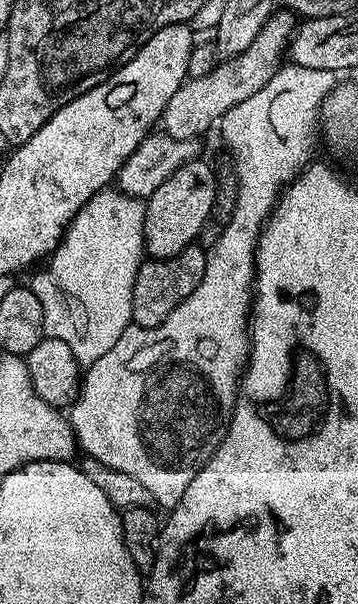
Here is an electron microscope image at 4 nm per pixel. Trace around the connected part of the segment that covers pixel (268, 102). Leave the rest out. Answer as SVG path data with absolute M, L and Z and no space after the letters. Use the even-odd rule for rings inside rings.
M288 62L274 74L274 78L270 78L270 82L266 82L266 86L262 86L262 90L258 90L258 94L250 94L250 98L246 98L246 102L238 102L238 106L234 106L219 120L220 136L228 143L228 148L232 151L233 161L231 160L231 163L236 169L238 190L234 202L234 214L230 218L230 222L226 222L226 230L222 230L222 234L218 234L218 242L207 245L206 274L202 274L202 286L198 286L198 290L194 290L194 294L190 294L190 298L186 298L186 302L179 304L174 310L174 314L170 314L170 318L166 318L166 322L162 322L162 326L153 328L129 326L122 334L122 338L118 338L118 342L114 342L114 346L110 346L110 350L103 352L98 358L98 362L87 365L79 386L79 395L71 402L70 423L72 432L76 435L79 451L84 452L85 457L102 462L102 466L110 466L112 470L122 470L122 474L131 474L137 482L142 482L142 486L146 486L146 490L150 490L153 501L157 505L160 503L164 510L171 510L182 498L182 494L186 494L186 486L190 486L190 482L194 482L194 474L198 474L202 465L216 453L216 447L224 441L226 421L231 417L232 407L236 405L238 381L242 375L242 365L248 359L250 347L250 317L256 282L256 244L260 240L260 232L264 228L264 224L280 199L281 192L304 171L306 165L313 159L312 143L315 142L316 136L318 140L318 109L336 87L338 87L337 73L330 70L306 70L306 66Z

